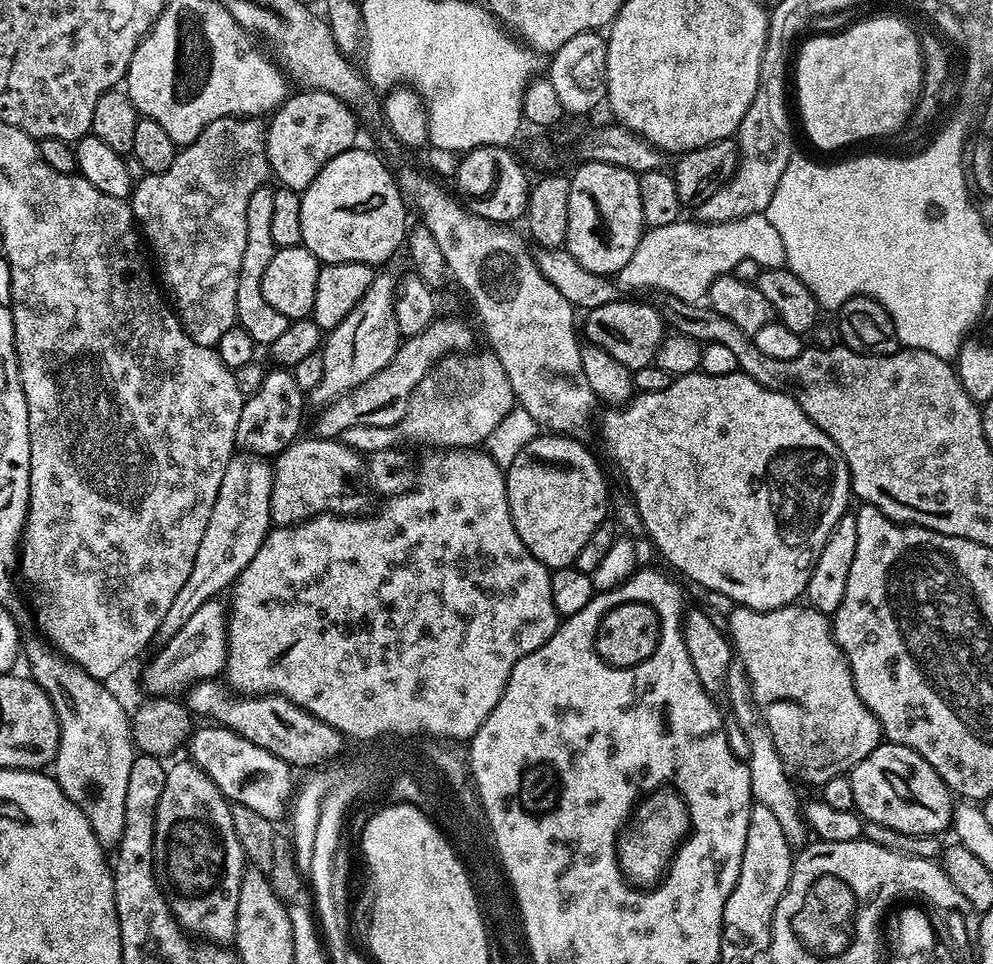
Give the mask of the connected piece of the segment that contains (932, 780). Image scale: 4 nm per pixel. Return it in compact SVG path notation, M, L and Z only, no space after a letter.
M882 742L850 773L854 786L855 811L867 822L890 826L907 836L936 836L952 826L954 794L946 782L914 750L901 744Z

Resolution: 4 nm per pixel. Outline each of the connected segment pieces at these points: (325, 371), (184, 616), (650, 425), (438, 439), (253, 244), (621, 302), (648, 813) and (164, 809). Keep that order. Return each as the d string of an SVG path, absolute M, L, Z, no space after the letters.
M373 275L372 285L366 290L366 294L338 322L338 326L331 329L322 340L322 382L314 386L310 393L310 400L316 403L316 406L323 406L330 400L336 400L337 397L356 388L382 370L394 358L394 354L402 343L402 337L398 330L398 322L394 318L394 306L392 297L394 295L394 280L388 276Z
M247 454L237 455L226 466L218 498L214 498L214 510L210 510L210 522L202 533L202 542L198 545L198 558L194 558L194 567L190 578L178 590L170 609L166 610L161 625L155 631L151 647L164 648L175 634L187 623L187 619L206 601L219 597L222 590L227 591L235 584L238 574L246 570L250 558L258 554L258 546L267 538L272 515L272 470L263 459Z
M697 370L675 377L671 386L658 390L658 394L639 393L619 410L609 412L612 413L604 420L604 440L628 483L627 491L636 502L646 536L656 543L657 550L678 571L685 572L694 583L700 584L701 589L718 590L718 594L726 594L733 605L753 608L756 612L769 612L795 604L807 593L810 574L818 562L818 554L822 554L822 546L826 546L826 538L830 538L836 523L849 511L852 478L836 443L804 413L793 396L762 386L739 370L721 376Z
M476 351L445 356L414 386L402 421L406 439L425 440L432 444L428 446L442 450L474 448L483 445L502 418L517 407L510 378L506 378L506 370L502 370L502 362L498 362L495 352Z
M265 186L250 194L250 202L246 202L246 250L242 253L242 266L238 270L238 294L236 295L236 322L250 338L254 338L257 346L267 346L286 331L290 323L270 302L266 302L262 294L262 274L266 274L266 266L270 266L270 258L276 253L276 243L270 235L270 209L274 207L273 189Z
M621 298L605 306L593 308L587 313L586 326L582 328L585 339L607 351L632 371L641 369L655 361L658 346L665 334L666 326L653 303L630 302Z
M659 788L647 793L633 809L617 839L617 860L628 882L638 888L655 885L669 869L690 827L688 805L675 789Z
M177 759L176 765L169 767L166 771L166 786L162 786L162 798L158 798L156 807L156 839L152 841L152 858L154 861L154 871L158 877L158 883L163 891L165 900L171 906L176 920L181 927L197 934L201 932L201 937L209 938L214 942L228 942L236 934L236 915L238 914L238 886L242 886L244 869L246 867L246 857L244 847L238 842L238 834L234 834L234 822L232 821L232 810L229 801L225 800L223 794L218 790L218 786L211 778L202 771L191 759Z

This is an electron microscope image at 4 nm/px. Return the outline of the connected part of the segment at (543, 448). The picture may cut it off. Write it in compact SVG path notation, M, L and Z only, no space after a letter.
M539 434L506 468L508 505L518 538L550 570L575 565L590 534L609 515L610 496L604 472L579 439L563 434Z

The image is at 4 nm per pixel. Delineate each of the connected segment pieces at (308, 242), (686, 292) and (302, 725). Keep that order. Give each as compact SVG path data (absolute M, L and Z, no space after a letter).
M353 146L347 152L338 154L330 162L326 162L326 166L314 178L314 182L310 182L310 186L304 189L300 201L302 202L302 238L304 239L303 247L309 248L316 256L317 260L324 264L337 264L338 262L362 262L363 264L371 264L379 266L383 260L388 260L396 251L401 251L402 245L406 240L406 223L404 224L404 200L401 185L396 184L396 180L392 177L392 172L375 156L372 152L367 152L361 146Z
M750 214L746 218L713 224L697 222L692 218L689 220L681 218L670 226L658 226L645 231L634 254L630 254L630 262L622 266L618 274L618 282L624 288L628 285L632 288L654 288L654 292L658 294L666 292L683 300L700 302L707 297L710 286L715 280L731 274L734 266L738 266L738 262L744 261L745 258L758 262L761 270L785 267L786 250L782 246L782 234L778 234L778 230L770 226L767 215Z
M212 682L193 684L186 692L187 707L197 717L216 715L223 727L254 742L254 746L262 746L262 750L270 750L270 754L282 758L293 769L319 769L327 760L334 759L346 744L346 737L334 730L334 726L326 726L326 722L314 718L305 708L299 708L284 696L216 700L216 686Z

